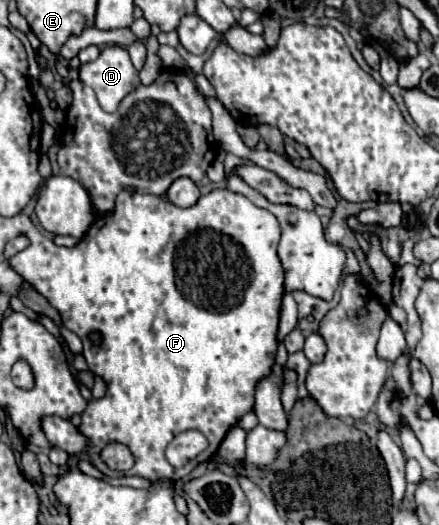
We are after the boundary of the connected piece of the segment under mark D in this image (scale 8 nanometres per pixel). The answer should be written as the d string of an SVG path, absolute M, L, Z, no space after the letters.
M108 45L96 61L80 67L80 81L94 89L100 107L108 113L116 111L120 101L136 89L136 69L124 47Z

